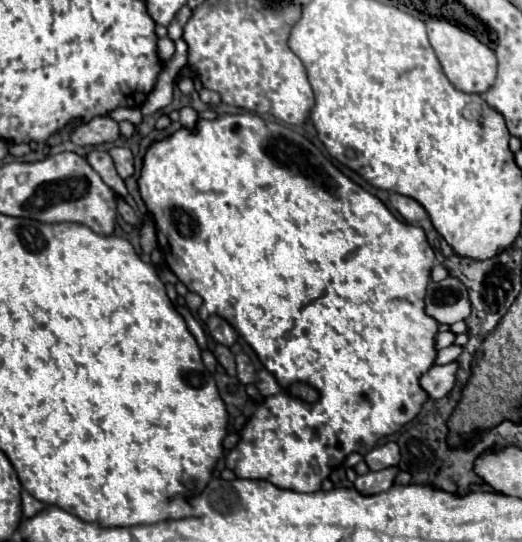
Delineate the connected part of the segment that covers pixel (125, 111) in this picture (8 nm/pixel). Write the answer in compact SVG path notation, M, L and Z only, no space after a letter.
M118 108L118 110L110 112L110 118L114 118L116 122L128 120L128 122L132 122L134 126L138 126L138 124L142 122L142 112L136 110L136 108Z

